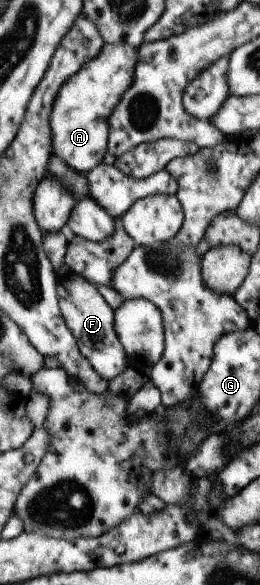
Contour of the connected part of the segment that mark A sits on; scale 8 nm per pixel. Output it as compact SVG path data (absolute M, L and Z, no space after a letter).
M103 44L101 51L79 71L67 77L49 111L51 153L71 169L86 174L97 167L106 153L107 119L119 97L131 85L136 49L127 45Z

